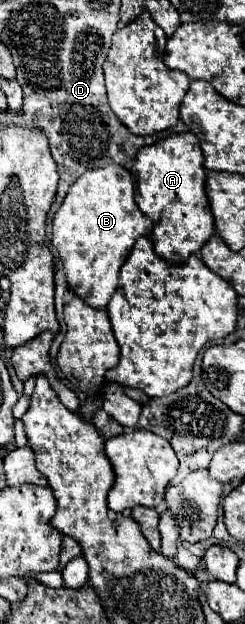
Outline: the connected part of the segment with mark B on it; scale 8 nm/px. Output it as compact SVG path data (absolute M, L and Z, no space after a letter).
M106 165L74 181L52 221L52 245L62 259L68 289L94 309L104 309L118 289L118 271L138 237L152 231L152 221L136 207L130 171Z

